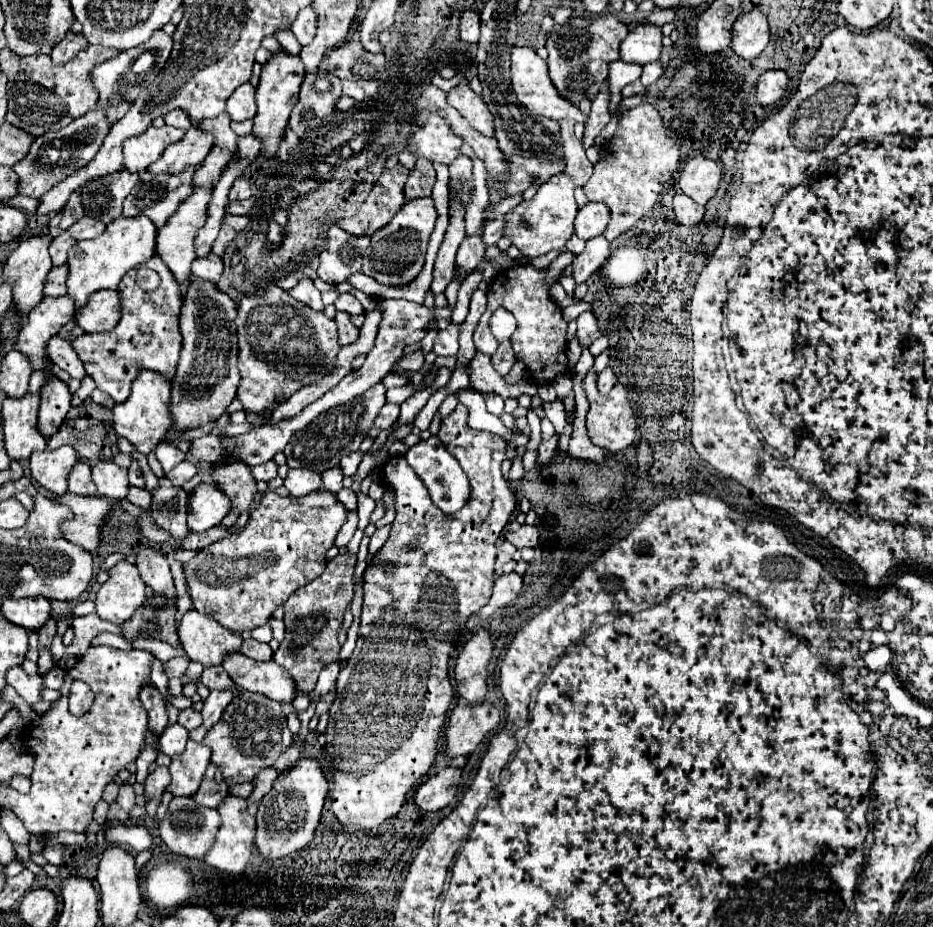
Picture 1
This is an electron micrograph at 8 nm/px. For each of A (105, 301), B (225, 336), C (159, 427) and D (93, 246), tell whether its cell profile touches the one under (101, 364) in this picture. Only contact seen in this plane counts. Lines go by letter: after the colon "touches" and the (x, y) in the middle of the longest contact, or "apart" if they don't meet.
A: touches (117, 322)
B: touches (182, 340)
C: touches (137, 377)
D: touches (122, 278)

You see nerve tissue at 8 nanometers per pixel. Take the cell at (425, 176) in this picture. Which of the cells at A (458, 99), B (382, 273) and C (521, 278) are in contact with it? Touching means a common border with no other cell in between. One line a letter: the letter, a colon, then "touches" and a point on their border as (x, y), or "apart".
A: apart
B: touches (418, 197)
C: apart

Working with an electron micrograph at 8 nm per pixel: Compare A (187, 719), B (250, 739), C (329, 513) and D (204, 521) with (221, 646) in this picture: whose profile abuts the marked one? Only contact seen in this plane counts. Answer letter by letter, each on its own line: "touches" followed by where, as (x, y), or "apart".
A: apart
B: apart
C: touches (217, 622)
D: apart

